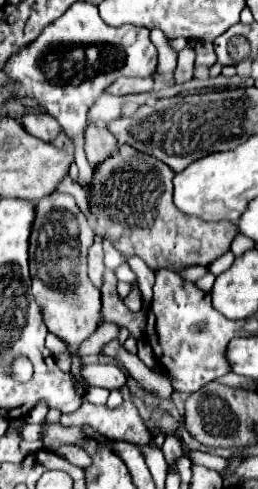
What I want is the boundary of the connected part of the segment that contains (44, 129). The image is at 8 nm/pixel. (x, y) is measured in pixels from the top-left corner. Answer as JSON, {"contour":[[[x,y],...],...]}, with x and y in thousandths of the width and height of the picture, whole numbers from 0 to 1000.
{"contour":[[[151,227],[97,231],[74,243],[74,252],[89,256],[89,264],[112,276],[151,280],[151,284],[205,284],[229,272],[229,252],[198,235],[174,235],[174,231],[151,231]]]}

